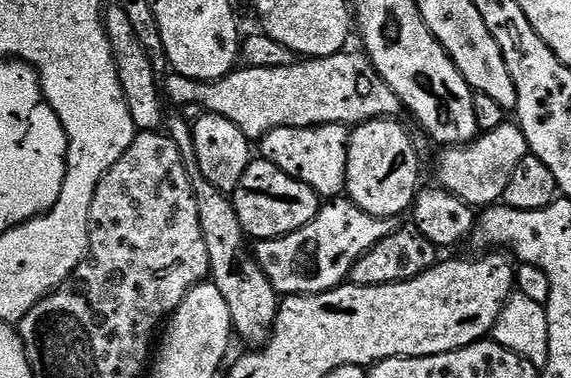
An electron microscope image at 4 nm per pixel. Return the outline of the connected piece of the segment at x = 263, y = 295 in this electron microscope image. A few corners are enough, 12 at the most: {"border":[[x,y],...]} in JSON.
{"border":[[169,112],[192,183],[209,280],[239,337],[261,347],[280,294],[233,200],[200,171],[189,118]]}

